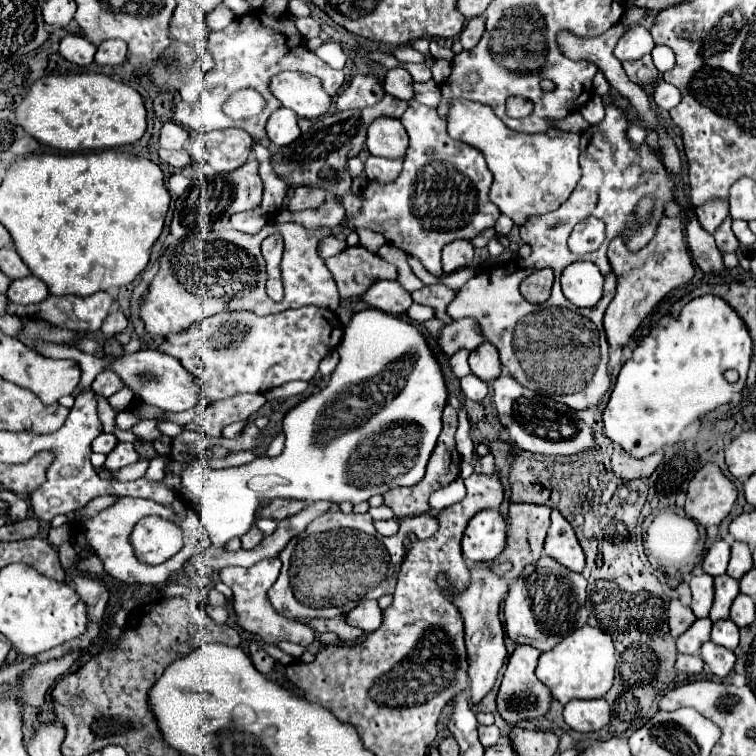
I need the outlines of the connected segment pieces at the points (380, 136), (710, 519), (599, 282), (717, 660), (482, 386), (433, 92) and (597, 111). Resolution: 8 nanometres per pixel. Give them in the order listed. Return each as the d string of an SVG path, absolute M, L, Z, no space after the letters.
M379 116L369 124L365 144L373 156L401 158L407 150L407 134L399 120Z
M705 464L689 482L685 512L697 524L717 526L737 500L735 484L719 470L717 464Z
M590 261L569 264L561 274L561 288L575 306L595 306L603 294L603 276Z
M705 642L701 646L701 658L707 664L707 668L719 678L725 678L735 664L735 654L727 648L713 644L713 642Z
M467 374L465 378L461 378L461 390L473 402L481 402L489 392L487 384L483 380L479 380L475 374Z
M429 80L429 82L423 82L423 84L413 84L413 90L415 90L415 100L425 104L425 106L431 106L431 108L437 108L439 102L441 102L441 90L439 86Z
M593 94L593 96L589 98L589 102L581 108L581 114L583 114L583 118L585 118L589 124L601 122L601 120L603 120L603 114L605 114L605 106L603 106L603 102L601 102L601 96Z

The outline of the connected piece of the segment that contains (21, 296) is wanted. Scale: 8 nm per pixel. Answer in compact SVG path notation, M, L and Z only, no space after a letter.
M33 274L31 276L25 276L25 278L17 278L11 282L9 290L7 290L7 298L11 302L17 302L17 304L37 304L41 300L45 300L49 296L49 290L45 286L45 282L41 282L39 278L35 278Z

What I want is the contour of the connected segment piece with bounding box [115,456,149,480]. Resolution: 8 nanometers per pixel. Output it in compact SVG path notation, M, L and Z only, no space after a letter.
M141 456L137 462L133 462L133 464L125 466L125 468L121 468L115 478L117 478L117 480L137 480L137 478L145 476L147 468L149 468L149 460Z

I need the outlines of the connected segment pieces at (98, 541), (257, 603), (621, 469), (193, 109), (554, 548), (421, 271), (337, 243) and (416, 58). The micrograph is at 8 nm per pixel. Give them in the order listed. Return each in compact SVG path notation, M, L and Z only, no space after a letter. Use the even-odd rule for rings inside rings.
M117 498L115 504L107 506L105 510L101 510L99 514L91 516L91 518L83 518L79 522L79 530L85 534L85 540L87 544L95 550L95 554L105 562L105 572L115 578L115 580L121 580L125 584L143 584L143 586L161 586L165 582L169 582L181 568L183 564L203 552L207 546L209 546L209 536L205 534L205 530L201 530L201 522L197 522L197 512L195 510L189 510L187 508L187 516L185 518L177 518L173 514L173 510L157 504L157 502L149 502L149 500L141 500L141 498ZM145 516L159 516L159 518L165 518L169 522L175 522L187 536L187 542L183 546L181 552L177 552L171 560L167 560L165 564L159 564L159 566L149 566L149 564L141 564L135 556L133 556L133 548L131 544L127 542L127 536L129 532L133 530L133 526L145 518Z
M265 558L259 560L257 564L249 566L249 568L241 568L241 566L227 566L219 572L221 582L225 582L231 590L233 590L233 610L237 614L237 624L253 634L259 634L267 644L277 644L281 640L287 642L295 642L301 646L309 646L315 640L315 632L299 622L299 620L289 620L289 618L281 618L267 600L267 590L269 586L273 586L273 582L277 580L277 574L281 570L281 560L279 558Z
M613 444L613 454L611 454L611 468L613 472L623 478L623 480L633 480L633 478L647 478L653 474L653 470L659 466L663 454L655 452L649 454L641 460L625 454L625 450L621 450L621 446Z
M261 10L249 12L245 16L235 18L225 30L211 32L209 34L209 50L213 52L215 66L211 72L205 74L205 92L201 94L201 100L197 104L187 104L179 102L175 106L175 122L181 124L183 128L191 128L195 132L211 132L219 128L231 128L233 120L225 116L223 104L229 100L231 92L243 90L243 88L253 88L265 98L265 110L261 116L251 118L251 120L235 120L239 128L245 128L253 138L259 138L263 146L271 146L265 134L265 122L273 110L277 110L281 104L273 94L269 92L269 78L283 72L299 71L302 73L315 74L323 82L323 88L329 96L335 96L337 90L341 88L345 76L343 70L333 70L327 66L323 60L319 60L313 52L307 50L305 40L297 34L293 22L285 20L287 16L269 16Z
M555 508L551 510L551 526L545 540L545 554L557 558L557 562L573 572L583 572L585 568L585 556L577 542L575 530Z
M408 255L408 264L410 268L412 269L413 273L427 286L436 284L439 279L432 276L421 264L421 262L411 256Z
M327 236L327 238L323 238L319 242L319 254L323 258L329 258L333 254L339 254L343 248L345 248L345 242L343 240L337 240L335 236Z
M413 46L395 48L395 58L397 58L401 64L407 64L407 62L423 62L423 54L417 52Z

